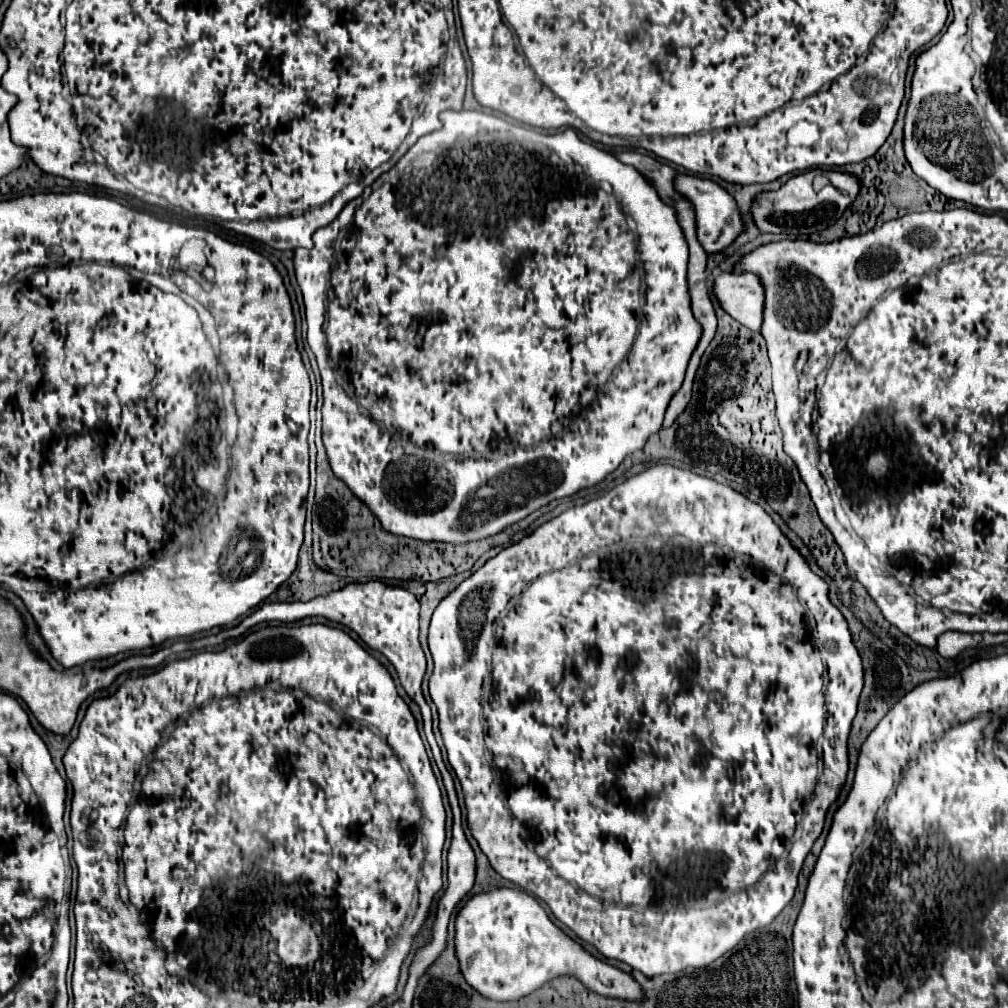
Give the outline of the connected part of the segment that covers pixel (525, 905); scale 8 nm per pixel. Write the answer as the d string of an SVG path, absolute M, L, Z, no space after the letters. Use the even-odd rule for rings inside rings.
M496 888L472 896L456 916L456 958L470 988L494 1002L512 1002L532 994L560 974L574 974L586 988L624 1000L644 1000L640 984L626 972L590 956L578 942L556 928L530 894Z

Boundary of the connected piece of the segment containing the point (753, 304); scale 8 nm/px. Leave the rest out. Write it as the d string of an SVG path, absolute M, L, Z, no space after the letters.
M720 272L714 280L714 296L722 310L742 326L758 332L762 324L764 290L758 276Z

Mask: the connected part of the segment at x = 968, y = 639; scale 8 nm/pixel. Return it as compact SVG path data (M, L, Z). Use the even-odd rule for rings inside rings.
M946 632L938 640L938 654L944 658L954 658L966 648L976 648L980 646L982 636L980 634L962 634L962 632Z

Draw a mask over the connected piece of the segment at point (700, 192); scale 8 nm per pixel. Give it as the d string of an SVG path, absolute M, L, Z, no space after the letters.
M676 174L674 188L676 188L676 192L680 192L680 196L684 196L694 206L696 236L706 252L720 252L744 230L732 196L726 190L722 190L716 182L698 178L698 176L688 176L688 174Z

